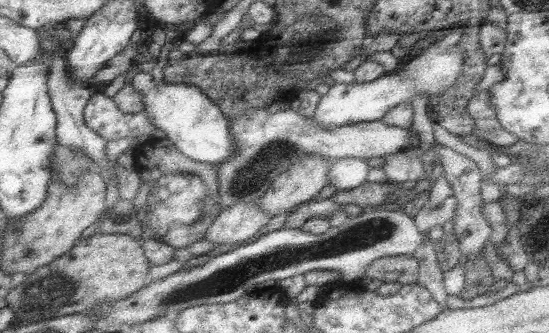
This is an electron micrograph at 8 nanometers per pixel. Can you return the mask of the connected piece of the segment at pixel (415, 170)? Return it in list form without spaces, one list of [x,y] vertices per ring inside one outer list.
[[[397,150],[395,153],[384,155],[380,168],[387,175],[387,179],[395,183],[403,181],[417,181],[425,174],[421,156],[409,155],[405,151]]]

